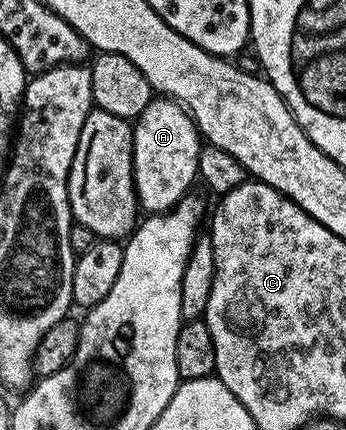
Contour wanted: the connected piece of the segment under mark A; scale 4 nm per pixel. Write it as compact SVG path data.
M155 97L139 114L133 123L133 177L135 178L135 196L139 198L139 206L144 212L158 213L167 211L177 205L183 196L192 190L191 182L197 179L198 153L201 146L199 128L195 120L181 103L176 103L170 97Z

